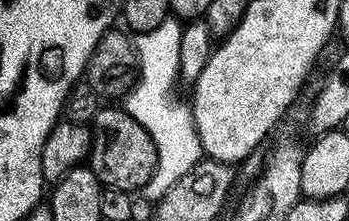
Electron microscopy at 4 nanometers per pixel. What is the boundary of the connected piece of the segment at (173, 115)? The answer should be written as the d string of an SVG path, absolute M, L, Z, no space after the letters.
M168 16L157 28L134 37L137 77L135 85L124 97L123 108L149 132L158 154L156 170L143 189L143 196L146 196L149 202L162 199L177 180L195 169L196 163L203 156L190 105L185 104L182 108L173 96L173 88L179 80L179 44L182 29L182 23L178 19Z

